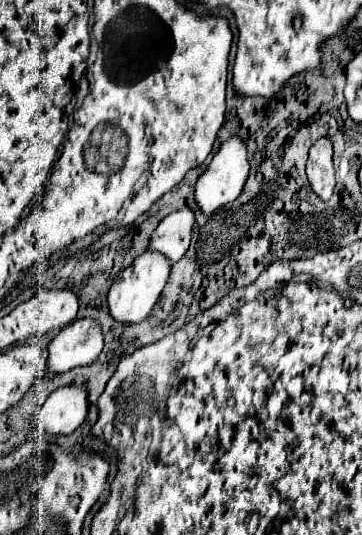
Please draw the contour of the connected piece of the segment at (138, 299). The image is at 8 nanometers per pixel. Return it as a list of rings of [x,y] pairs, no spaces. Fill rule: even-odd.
[[[146,251],[138,255],[134,263],[128,269],[124,269],[112,283],[112,289],[108,293],[108,305],[110,305],[112,317],[116,321],[126,321],[126,323],[140,323],[144,317],[148,317],[148,313],[152,311],[154,303],[158,301],[168,281],[170,269],[172,269],[172,263],[168,257],[164,257],[164,253]]]

